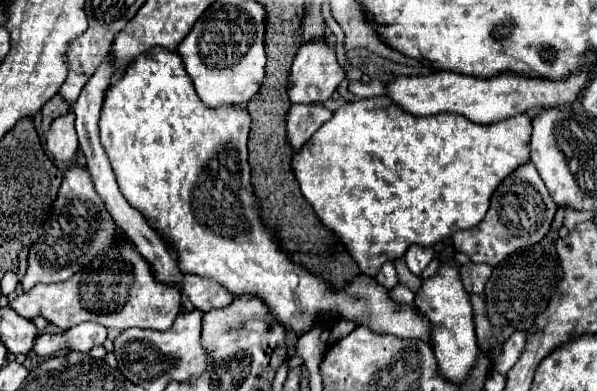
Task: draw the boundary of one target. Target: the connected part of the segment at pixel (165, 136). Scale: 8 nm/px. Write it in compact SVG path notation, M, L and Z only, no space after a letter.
M153 47L139 55L135 63L125 69L121 79L105 91L99 119L101 145L111 159L121 193L137 211L143 213L149 225L175 247L179 253L181 273L211 277L233 295L259 293L275 317L279 317L281 325L285 329L295 329L297 333L309 331L309 317L327 321L341 315L343 319L355 319L359 325L367 325L375 333L389 333L401 339L423 339L431 343L427 319L421 317L413 305L391 301L389 291L381 289L381 285L371 277L359 275L343 291L335 293L329 283L289 261L287 253L279 249L277 241L259 219L247 161L249 125L251 117L241 105L223 105L215 109L203 105L193 89L193 81L183 69L179 53L163 47Z

